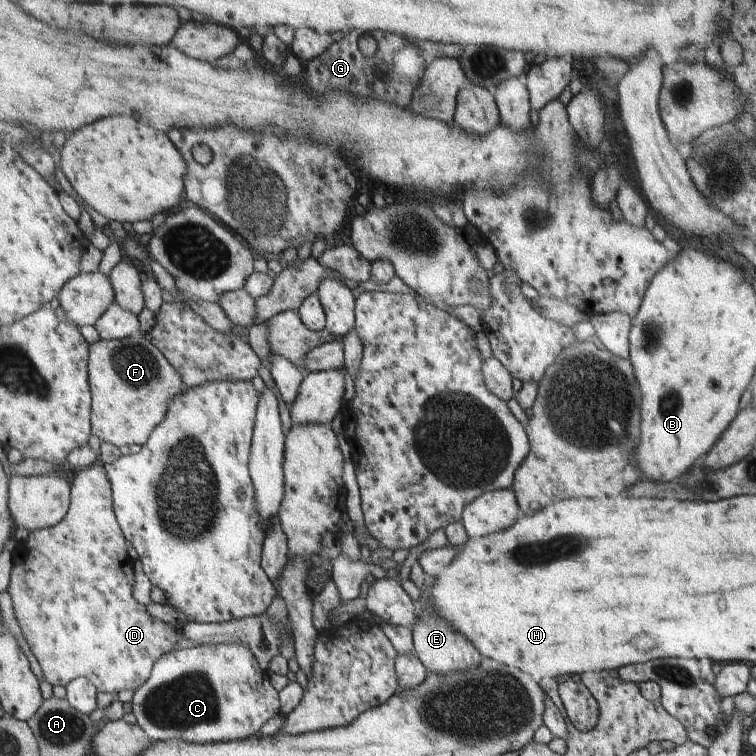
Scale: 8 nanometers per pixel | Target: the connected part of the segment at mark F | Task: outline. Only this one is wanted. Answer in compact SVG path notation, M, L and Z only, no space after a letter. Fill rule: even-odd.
M137 333L130 338L100 338L90 345L89 376L92 392L92 434L100 442L117 448L130 444L144 445L151 433L163 423L170 412L171 401L185 392L181 372L150 341Z

